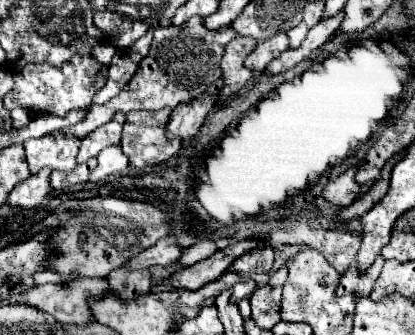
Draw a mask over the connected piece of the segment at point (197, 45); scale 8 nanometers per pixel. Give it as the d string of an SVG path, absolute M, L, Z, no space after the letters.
M192 18L182 26L156 28L150 52L140 62L138 72L126 84L126 88L106 104L92 104L86 118L70 126L68 130L62 130L62 134L82 140L98 126L110 122L116 112L128 114L130 110L160 110L164 106L174 108L178 102L190 102L220 78L220 60L224 54L224 46L234 38L236 32L230 26L220 32L212 32L204 28L202 18Z

